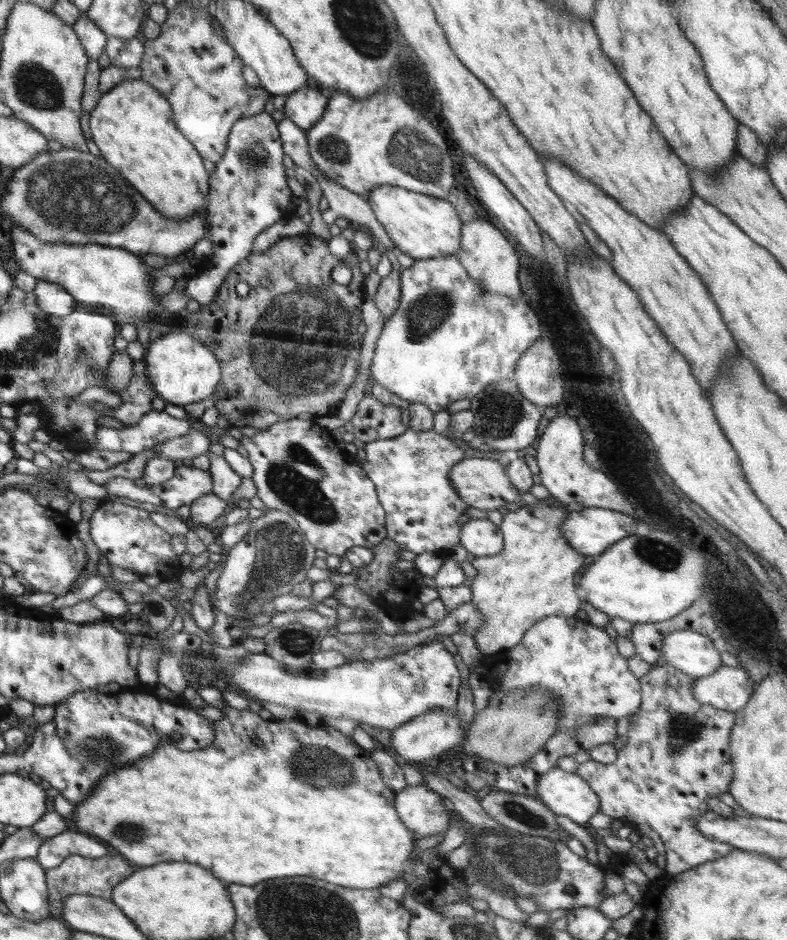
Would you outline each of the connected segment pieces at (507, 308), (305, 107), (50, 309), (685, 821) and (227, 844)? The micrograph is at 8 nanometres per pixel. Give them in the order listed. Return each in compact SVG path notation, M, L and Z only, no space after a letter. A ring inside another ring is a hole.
M455 254L430 257L427 259L415 259L414 263L400 272L401 297L398 308L394 314L384 323L380 336L378 337L374 357L371 365L371 383L377 382L392 394L397 394L400 398L410 402L421 402L432 412L437 413L441 410L448 410L448 406L456 400L474 398L483 388L494 384L502 379L510 379L515 374L520 355L528 350L528 347L540 337L540 324L538 316L532 308L521 298L510 298L501 294L494 294L476 286L474 280L468 277L466 269L460 264Z
M302 88L287 95L285 118L305 131L316 124L326 110L329 99L318 89Z
M37 281L33 293L39 308L49 315L68 316L74 310L76 298L58 284Z
M670 664L664 666L652 665L652 668L638 680L641 688L641 705L640 708L633 714L628 716L630 720L629 733L626 734L629 738L627 743L622 747L622 751L617 753L617 758L614 763L606 764L590 760L589 762L580 764L575 774L581 776L589 785L590 788L598 795L600 799L600 808L604 814L611 816L613 819L626 818L636 824L648 824L654 832L657 832L664 843L665 856L661 860L664 867L664 875L671 876L680 874L682 871L694 868L700 864L710 862L711 860L718 860L723 856L728 856L734 846L720 842L719 840L712 840L706 838L701 832L698 832L695 827L695 820L701 817L704 813L708 812L709 808L706 804L707 798L718 797L719 794L727 792L728 785L731 783L734 768L732 767L732 756L730 752L730 731L734 726L736 717L732 711L716 708L709 704L698 703L692 695L692 684L696 682L696 678L684 674L681 670L672 667Z
M226 707L221 710L222 719L213 723L215 730L214 740L206 748L198 750L182 750L172 746L166 738L160 740L160 744L154 749L150 756L144 756L142 760L136 760L134 764L128 764L126 768L120 770L108 771L106 776L98 782L98 788L84 800L84 802L75 805L75 811L70 818L71 826L79 832L86 832L86 835L92 834L94 838L108 840L110 846L114 846L122 856L126 856L128 861L134 866L150 866L150 864L160 864L168 860L178 860L178 862L192 862L200 864L206 870L214 872L216 878L222 882L236 882L236 884L258 884L268 878L276 876L314 876L322 878L326 882L332 882L338 886L369 889L379 888L384 882L403 876L408 882L408 891L418 901L418 904L427 906L432 912L442 913L442 906L462 902L468 904L465 898L467 888L462 873L464 870L450 867L446 856L438 856L435 848L426 849L422 852L420 859L408 861L408 854L414 849L415 842L418 839L414 832L408 830L406 825L398 818L394 803L396 792L388 787L381 779L377 765L370 758L370 752L365 752L359 747L352 737L342 734L333 727L321 724L317 727L309 727L302 723L298 718L265 720L249 708L238 710L233 707ZM259 738L261 744L257 745L254 740Z

